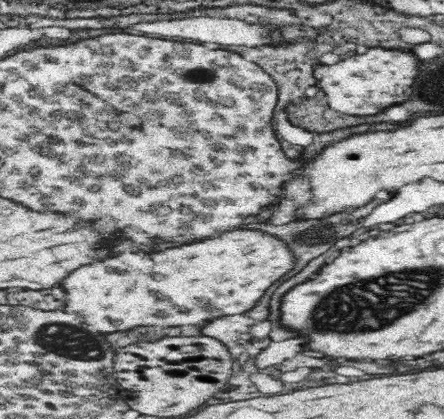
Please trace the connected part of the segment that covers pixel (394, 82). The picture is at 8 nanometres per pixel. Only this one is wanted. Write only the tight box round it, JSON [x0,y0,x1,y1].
[313,47,419,116]

